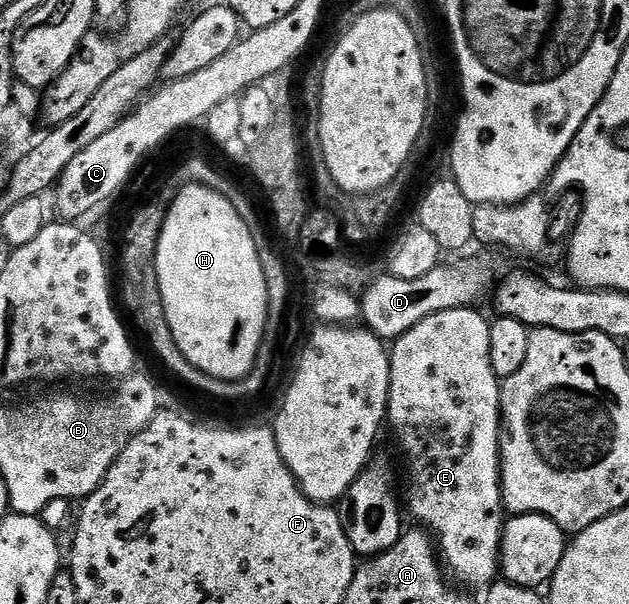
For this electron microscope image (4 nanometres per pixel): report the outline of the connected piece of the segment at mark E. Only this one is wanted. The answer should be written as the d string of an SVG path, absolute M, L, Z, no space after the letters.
M466 308L464 310L444 310L443 312L435 312L431 316L427 316L427 320L419 320L419 324L415 324L415 328L411 328L403 337L396 339L392 343L391 353L389 356L389 367L391 368L391 376L389 377L389 408L387 411L387 422L393 430L397 433L397 442L401 445L401 454L405 457L405 470L409 473L409 506L407 502L407 510L418 518L416 520L422 527L428 528L431 531L432 537L435 539L436 545L439 547L440 557L443 559L444 565L449 566L466 582L464 585L469 586L482 586L488 588L498 581L499 571L501 568L501 537L505 531L505 523L507 521L507 511L505 509L505 497L501 494L501 387L503 385L502 379L497 377L495 368L493 367L493 357L491 356L491 332L489 327L491 325L490 319L484 318L480 314L480 309Z

